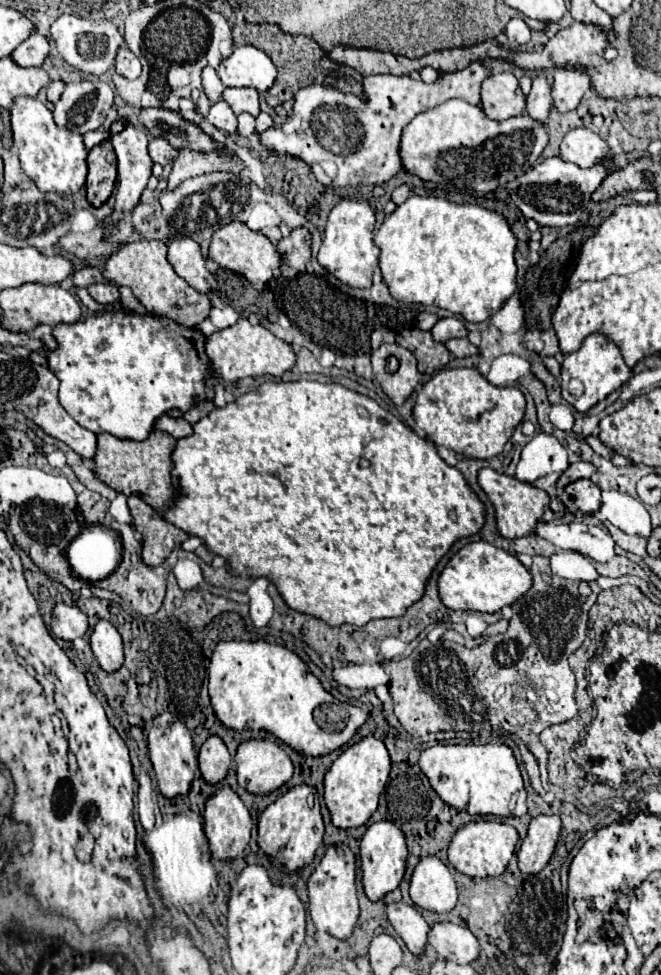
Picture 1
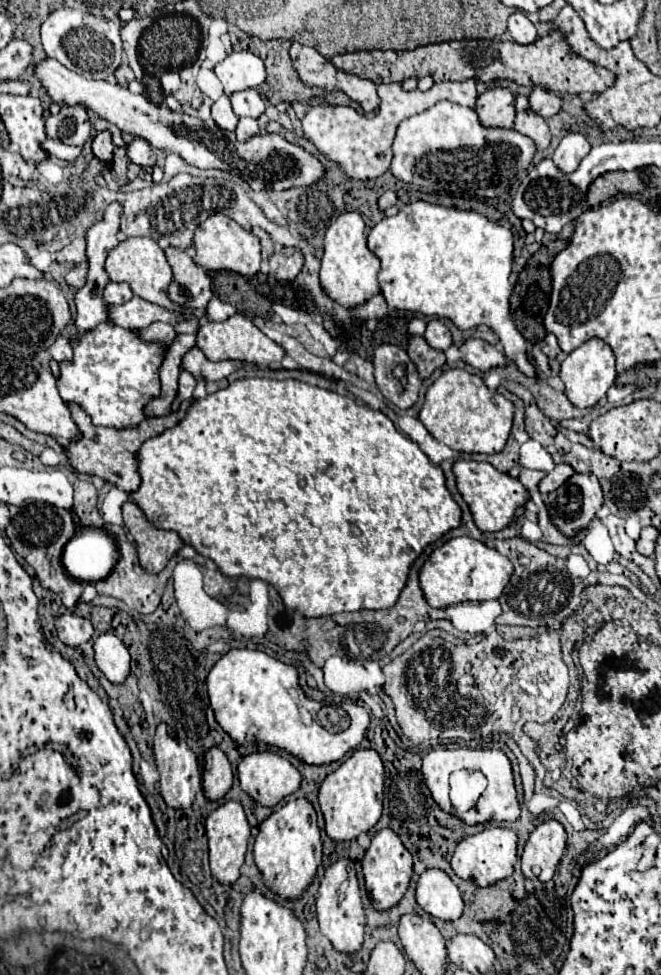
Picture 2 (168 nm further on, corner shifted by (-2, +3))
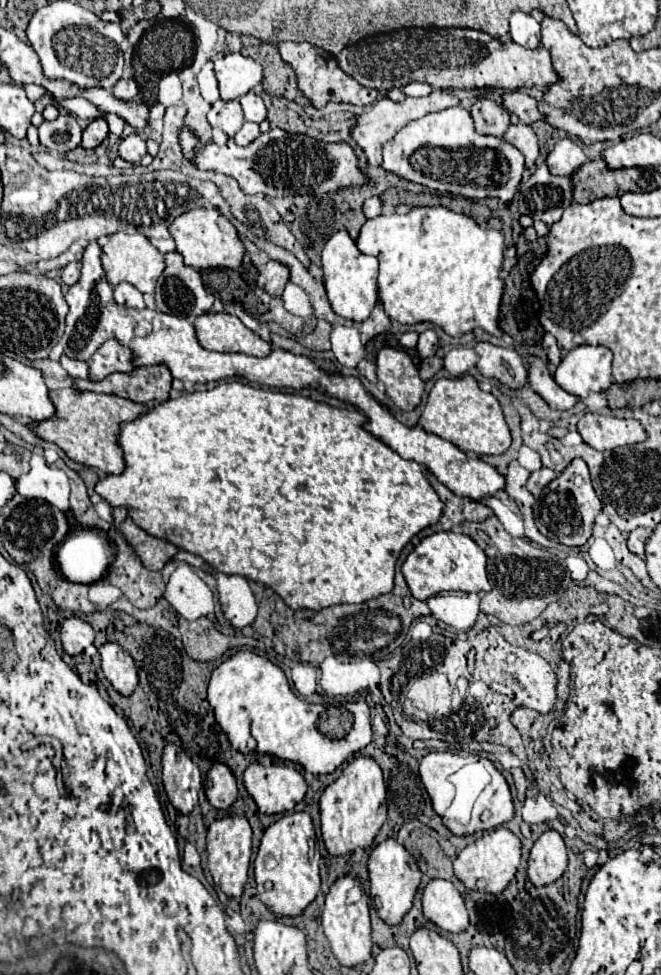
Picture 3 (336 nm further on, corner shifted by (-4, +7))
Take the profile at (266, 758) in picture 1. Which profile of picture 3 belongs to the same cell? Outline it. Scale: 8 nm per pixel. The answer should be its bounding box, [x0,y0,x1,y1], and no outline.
[244,763,306,813]

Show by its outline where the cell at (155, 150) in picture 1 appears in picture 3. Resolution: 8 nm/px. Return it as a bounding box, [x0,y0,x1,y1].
[118,135,146,163]

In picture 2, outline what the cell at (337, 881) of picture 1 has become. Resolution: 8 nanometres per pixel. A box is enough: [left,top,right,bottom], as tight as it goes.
[316,859,366,955]

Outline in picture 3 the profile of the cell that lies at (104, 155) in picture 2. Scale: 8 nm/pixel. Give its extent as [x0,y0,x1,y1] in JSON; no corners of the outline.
[82,119,108,149]

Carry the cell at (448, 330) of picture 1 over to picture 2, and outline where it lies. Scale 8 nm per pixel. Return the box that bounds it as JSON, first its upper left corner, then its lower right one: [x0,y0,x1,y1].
[424,319,452,351]

